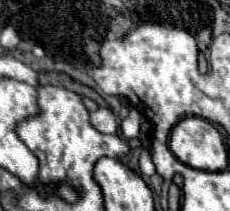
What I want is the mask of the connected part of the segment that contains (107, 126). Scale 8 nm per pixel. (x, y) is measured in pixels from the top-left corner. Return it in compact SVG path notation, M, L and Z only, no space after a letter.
M99 107L97 111L91 113L91 123L101 133L111 133L111 135L119 133L119 125L115 121L115 115L105 107Z

